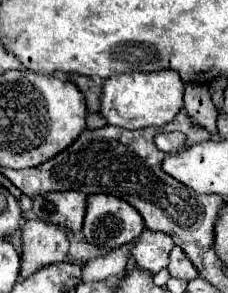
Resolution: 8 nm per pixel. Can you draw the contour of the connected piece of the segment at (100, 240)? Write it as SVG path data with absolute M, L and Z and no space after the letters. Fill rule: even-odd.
M106 194L88 196L82 234L90 244L114 250L134 242L142 230L142 216L128 202Z

